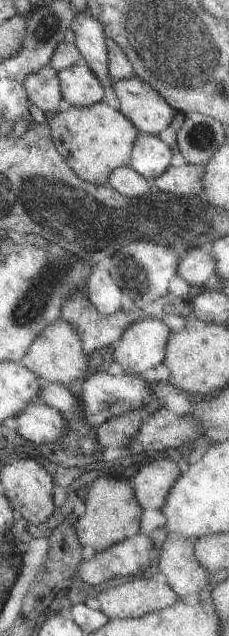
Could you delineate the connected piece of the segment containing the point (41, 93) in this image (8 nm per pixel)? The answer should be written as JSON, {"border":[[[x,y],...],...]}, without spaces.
{"border":[[[47,65],[24,78],[23,90],[26,92],[28,103],[44,114],[54,114],[61,102],[57,72]]]}

